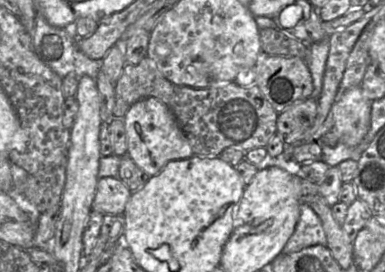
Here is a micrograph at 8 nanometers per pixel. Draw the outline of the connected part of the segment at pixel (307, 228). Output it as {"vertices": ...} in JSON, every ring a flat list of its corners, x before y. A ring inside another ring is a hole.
{"vertices":[[301,203,299,220,282,254,290,254,314,245,326,246,326,244,327,238,319,216,308,203]]}

